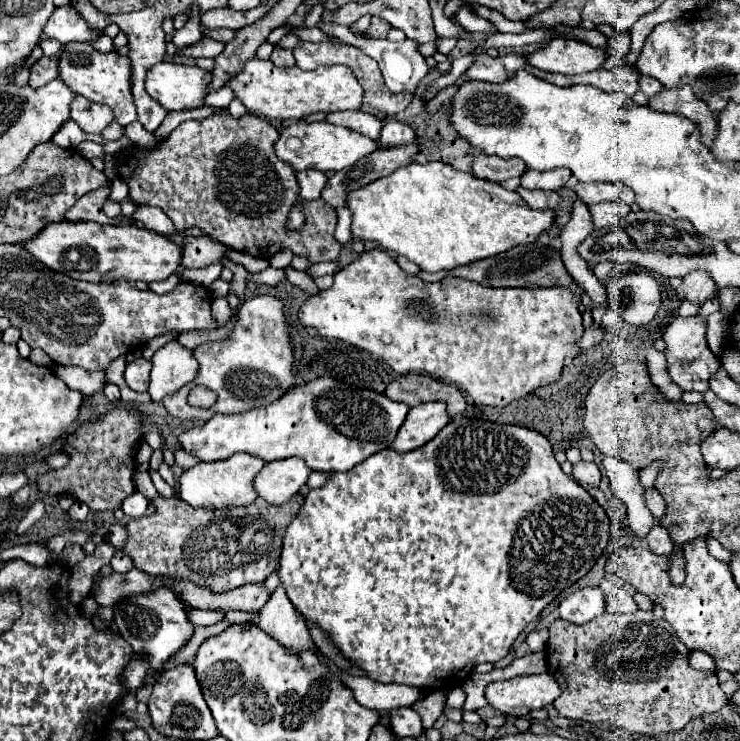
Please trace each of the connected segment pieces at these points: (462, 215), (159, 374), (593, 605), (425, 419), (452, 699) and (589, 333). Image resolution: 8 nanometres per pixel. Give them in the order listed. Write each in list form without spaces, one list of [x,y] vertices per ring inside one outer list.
[[[411,162],[409,166],[397,168],[387,178],[379,178],[365,188],[349,192],[347,208],[353,212],[353,238],[375,240],[393,256],[405,256],[425,272],[453,270],[457,266],[497,256],[515,246],[533,244],[555,224],[555,212],[549,208],[531,210],[517,192],[505,190],[501,184],[489,180],[479,180],[473,174],[459,172],[443,162]]]
[[[171,340],[159,348],[151,362],[153,370],[147,392],[155,402],[189,384],[199,372],[199,362],[195,360],[193,352],[181,346],[177,340]]]
[[[585,586],[569,594],[559,604],[559,612],[561,612],[561,618],[573,624],[587,624],[605,612],[605,594],[601,592],[601,588]]]
[[[441,400],[411,408],[405,424],[401,426],[401,432],[397,434],[397,440],[393,442],[393,448],[399,452],[415,450],[433,440],[437,432],[449,422],[451,416],[447,414],[447,404]]]
[[[461,688],[451,690],[446,699],[446,705],[453,708],[462,708],[466,695]]]
[[[593,324],[593,326],[585,328],[585,334],[583,334],[583,338],[579,340],[579,348],[581,348],[581,350],[593,348],[595,344],[599,344],[599,342],[603,340],[605,332],[607,332],[607,328],[605,328],[605,326],[595,326],[595,324]]]

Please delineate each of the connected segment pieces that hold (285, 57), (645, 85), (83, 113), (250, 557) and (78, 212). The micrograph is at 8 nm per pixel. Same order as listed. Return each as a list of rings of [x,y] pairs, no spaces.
[[[277,46],[273,50],[273,54],[271,54],[271,62],[275,66],[279,66],[279,68],[291,68],[291,66],[295,66],[293,52],[291,50],[283,50],[283,48],[277,48]]]
[[[643,76],[643,78],[641,78],[641,90],[651,98],[651,96],[659,94],[659,92],[663,90],[663,86],[661,86],[661,82],[659,82],[659,80],[653,80],[653,78]]]
[[[75,96],[71,102],[71,118],[85,132],[101,132],[113,120],[113,112],[109,106],[91,102],[83,96]]]
[[[137,472],[135,484],[137,492],[155,504],[155,512],[125,524],[129,534],[125,550],[133,558],[133,566],[149,576],[179,578],[197,586],[211,586],[211,590],[219,594],[249,582],[263,582],[279,568],[283,532],[303,504],[303,496],[295,494],[281,506],[257,498],[239,508],[193,508],[183,500],[159,496],[149,472]]]
[[[109,186],[105,188],[99,188],[95,192],[89,192],[85,196],[81,196],[73,208],[67,210],[65,214],[65,220],[69,222],[87,222],[87,220],[93,220],[93,222],[99,222],[99,224],[115,224],[115,225],[139,225],[133,222],[130,218],[122,215],[122,220],[111,220],[103,214],[103,202],[107,200],[109,196]]]

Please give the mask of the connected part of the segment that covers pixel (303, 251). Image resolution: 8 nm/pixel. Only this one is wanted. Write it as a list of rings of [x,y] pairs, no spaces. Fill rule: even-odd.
[[[223,112],[223,114],[219,114],[219,116],[211,116],[211,118],[205,118],[205,120],[187,120],[187,122],[181,122],[165,140],[161,140],[161,144],[157,144],[157,146],[151,148],[151,150],[143,150],[141,146],[135,146],[135,144],[129,146],[129,148],[119,150],[119,152],[115,154],[117,174],[119,174],[119,178],[127,184],[127,188],[129,188],[129,198],[131,198],[137,206],[145,206],[145,204],[147,204],[147,206],[157,206],[157,208],[161,208],[161,210],[173,220],[173,224],[175,224],[179,230],[185,230],[185,228],[191,228],[191,226],[201,228],[207,236],[211,236],[213,240],[221,242],[223,246],[233,248],[233,250],[239,250],[239,252],[253,254],[253,256],[257,256],[257,258],[271,258],[273,254],[277,254],[277,252],[289,248],[295,256],[305,256],[311,264],[337,260],[337,258],[339,258],[339,250],[341,250],[341,244],[339,244],[339,242],[335,240],[335,236],[333,236],[335,224],[337,224],[337,214],[335,214],[335,208],[331,208],[323,198],[313,200],[313,208],[303,208],[303,212],[305,212],[305,224],[301,226],[301,230],[289,230],[289,228],[287,228],[287,218],[289,218],[291,208],[293,208],[293,206],[297,204],[297,200],[299,200],[299,190],[297,190],[295,170],[293,170],[289,164],[285,164],[283,160],[279,160],[279,158],[275,156],[275,148],[273,148],[273,146],[275,146],[277,138],[279,138],[277,130],[275,130],[269,122],[265,122],[263,118],[259,118],[259,116],[255,116],[255,114],[245,114],[243,118],[233,118],[233,116],[229,116],[227,112]]]

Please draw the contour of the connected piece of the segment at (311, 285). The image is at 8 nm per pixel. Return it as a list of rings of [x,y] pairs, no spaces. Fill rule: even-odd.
[[[285,268],[285,272],[287,272],[289,282],[298,286],[301,290],[306,292],[308,296],[313,296],[318,293],[319,289],[314,280],[306,272],[291,270],[291,268]]]

